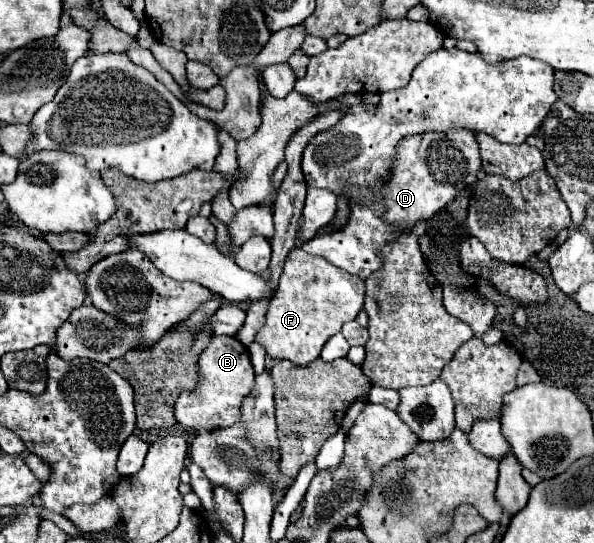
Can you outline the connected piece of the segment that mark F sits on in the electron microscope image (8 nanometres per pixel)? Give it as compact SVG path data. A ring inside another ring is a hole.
M301 248L291 250L291 254L285 260L285 268L277 286L277 292L273 294L269 302L269 310L265 316L265 326L257 332L255 342L261 344L267 350L267 356L277 360L289 360L295 366L309 366L313 360L319 358L325 342L341 332L341 326L349 320L355 320L357 314L363 310L365 300L365 282L359 276L353 276L328 261L313 254L303 252Z

